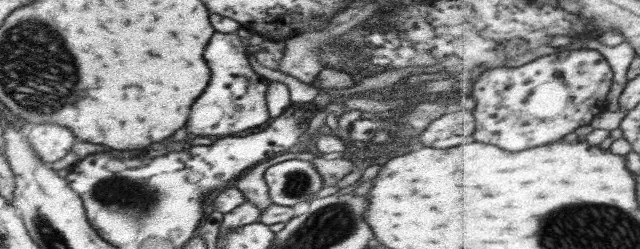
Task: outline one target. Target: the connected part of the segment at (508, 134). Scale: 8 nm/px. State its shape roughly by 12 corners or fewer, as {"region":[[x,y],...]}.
{"region":[[563,51],[487,71],[477,141],[555,143],[606,109],[609,60]]}

